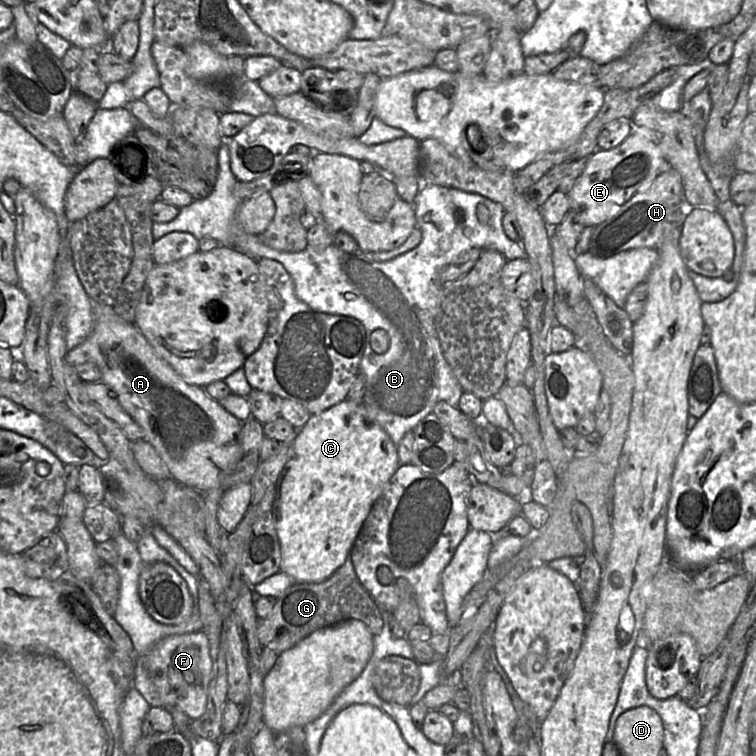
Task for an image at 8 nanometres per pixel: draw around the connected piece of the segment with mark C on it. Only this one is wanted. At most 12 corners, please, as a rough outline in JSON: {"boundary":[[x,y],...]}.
{"boundary":[[345,399],[295,432],[274,484],[281,571],[344,564],[400,465]]}

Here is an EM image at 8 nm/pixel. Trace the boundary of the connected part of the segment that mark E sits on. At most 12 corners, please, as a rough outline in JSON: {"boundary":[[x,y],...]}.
{"boundary":[[631,129],[567,193],[585,226],[610,218],[666,160]]}

